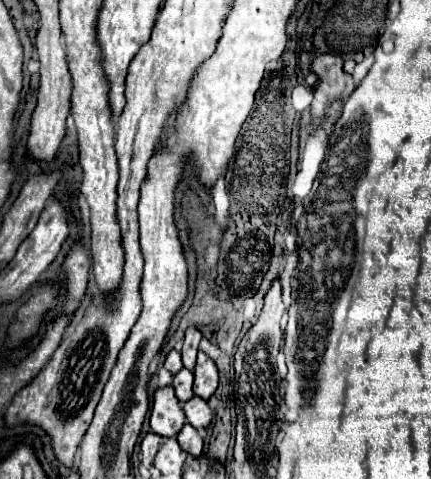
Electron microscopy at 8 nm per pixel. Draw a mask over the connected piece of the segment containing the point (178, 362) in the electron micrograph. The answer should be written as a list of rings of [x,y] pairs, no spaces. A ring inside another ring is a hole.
[[[172,349],[172,351],[168,353],[164,367],[166,367],[172,375],[176,375],[176,373],[182,369],[182,359],[180,359],[180,353],[178,353],[176,349]]]

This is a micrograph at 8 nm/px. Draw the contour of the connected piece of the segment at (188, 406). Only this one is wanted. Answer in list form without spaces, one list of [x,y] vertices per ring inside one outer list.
[[[192,397],[192,401],[186,401],[184,403],[184,413],[186,413],[188,423],[196,429],[210,427],[212,417],[214,417],[212,409],[208,407],[208,403],[202,397]]]

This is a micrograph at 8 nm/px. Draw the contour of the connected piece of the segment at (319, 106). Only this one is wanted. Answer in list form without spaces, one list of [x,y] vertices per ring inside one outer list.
[[[320,55],[312,63],[312,71],[318,73],[320,85],[314,89],[314,101],[310,105],[314,121],[322,119],[326,111],[326,103],[330,99],[338,99],[350,93],[354,87],[352,75],[342,71],[342,59],[336,55]]]

